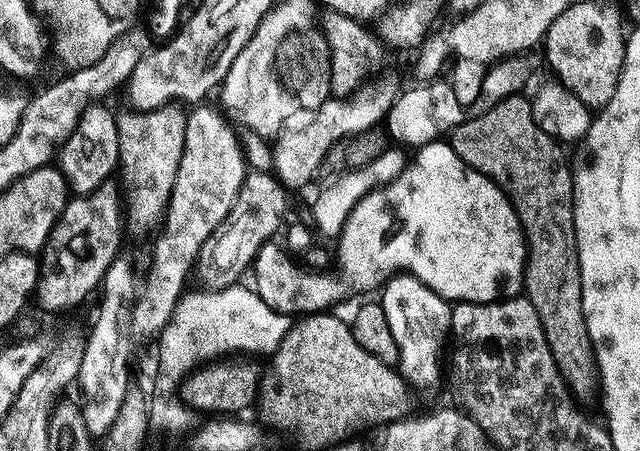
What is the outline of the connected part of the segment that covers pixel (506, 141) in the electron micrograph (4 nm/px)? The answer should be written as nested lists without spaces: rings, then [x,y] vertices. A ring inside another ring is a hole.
[[[518,93],[506,97],[505,100],[499,101],[493,108],[477,113],[477,116],[466,118],[465,122],[459,124],[451,132],[451,142],[455,153],[471,169],[483,173],[496,187],[509,198],[515,213],[521,222],[521,228],[525,234],[525,281],[523,284],[523,295],[535,305],[535,313],[539,313],[539,321],[543,325],[543,333],[547,337],[547,345],[551,349],[551,357],[555,357],[555,365],[563,377],[563,381],[568,385],[570,393],[574,399],[582,404],[589,403],[593,398],[599,395],[599,372],[597,370],[597,354],[593,351],[593,342],[587,333],[587,321],[583,317],[583,293],[581,292],[581,270],[579,269],[579,249],[577,248],[577,238],[575,237],[575,221],[573,220],[573,173],[574,168],[569,167],[565,160],[566,148],[560,142],[553,139],[540,128],[535,121],[535,114],[532,113],[532,105],[528,98],[524,99],[524,94]]]

